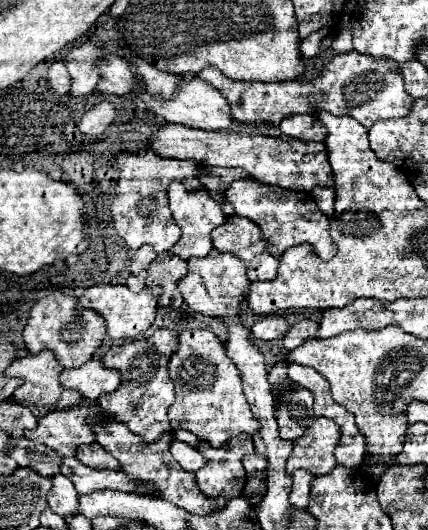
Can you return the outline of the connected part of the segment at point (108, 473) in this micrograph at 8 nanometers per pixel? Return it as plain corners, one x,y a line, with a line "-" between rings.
62,458
60,466
62,474
72,480
78,494
92,494
96,490
124,490
124,492
140,492
132,480
124,476
120,470
96,470
82,464
78,458

